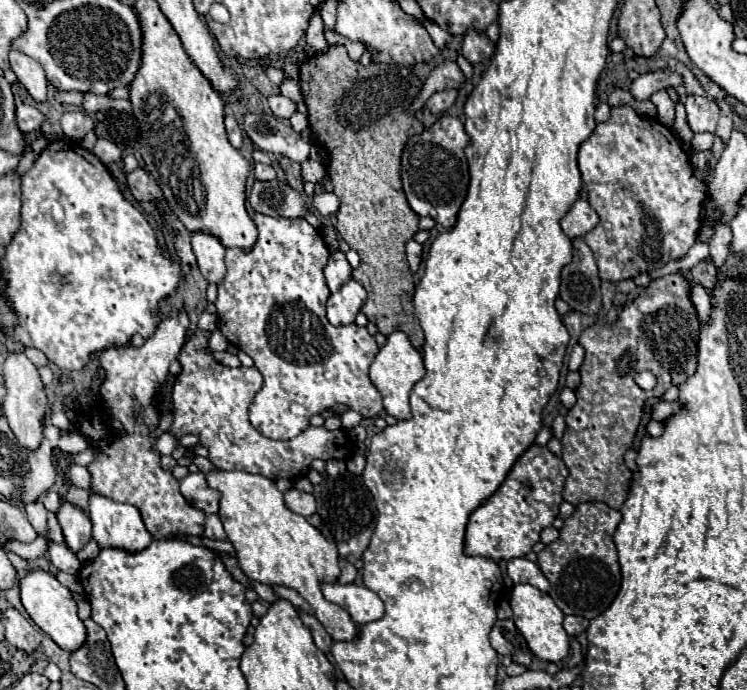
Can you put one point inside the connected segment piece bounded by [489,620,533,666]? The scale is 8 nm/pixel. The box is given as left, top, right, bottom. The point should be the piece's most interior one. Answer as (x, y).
(505, 638)

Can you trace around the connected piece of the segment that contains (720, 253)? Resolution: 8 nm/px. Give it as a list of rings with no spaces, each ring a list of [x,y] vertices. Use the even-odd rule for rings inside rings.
[[[719,224],[715,234],[713,234],[713,240],[709,244],[709,256],[715,264],[715,268],[721,268],[727,260],[727,254],[729,254],[729,240],[731,240],[731,230],[727,224]]]

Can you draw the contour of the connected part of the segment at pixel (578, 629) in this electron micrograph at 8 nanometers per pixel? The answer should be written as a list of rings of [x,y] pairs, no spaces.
[[[565,616],[565,620],[563,620],[563,628],[567,630],[569,636],[577,636],[577,634],[585,632],[587,626],[589,626],[589,620],[585,620],[581,616]]]

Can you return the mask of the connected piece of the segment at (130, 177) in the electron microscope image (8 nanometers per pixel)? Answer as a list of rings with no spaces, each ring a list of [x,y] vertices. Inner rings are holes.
[[[137,168],[135,172],[127,174],[127,184],[133,192],[133,196],[141,202],[141,200],[151,200],[155,202],[157,198],[161,198],[161,190],[157,188],[155,180],[149,176],[149,172],[145,168]]]

